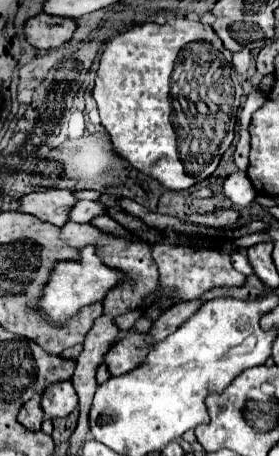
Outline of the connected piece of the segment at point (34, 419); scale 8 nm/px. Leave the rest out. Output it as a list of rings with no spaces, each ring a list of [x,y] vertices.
[[[29,400],[29,402],[25,402],[25,406],[19,410],[17,420],[19,420],[23,426],[31,428],[31,430],[41,430],[43,410],[41,410],[39,402],[37,402],[37,400]]]

